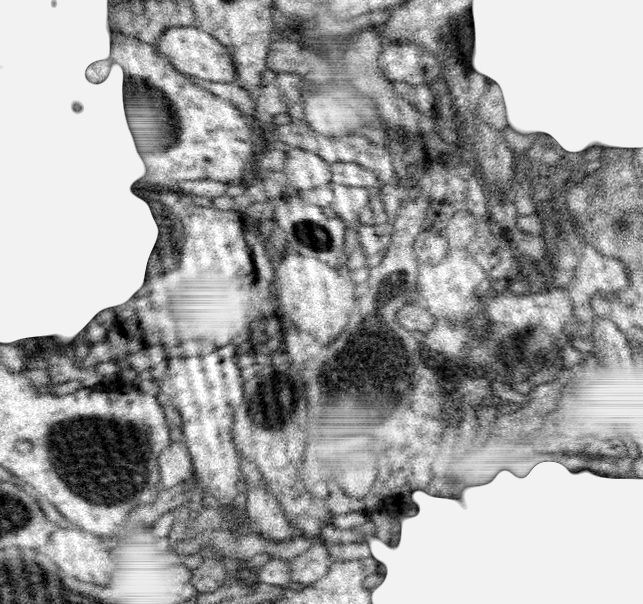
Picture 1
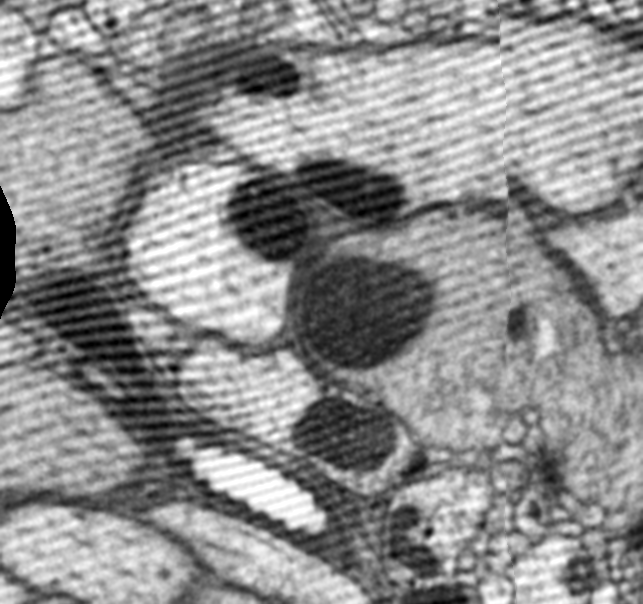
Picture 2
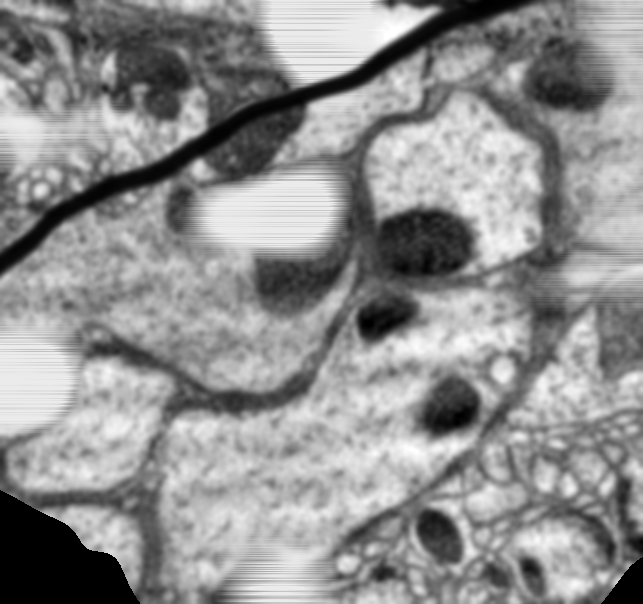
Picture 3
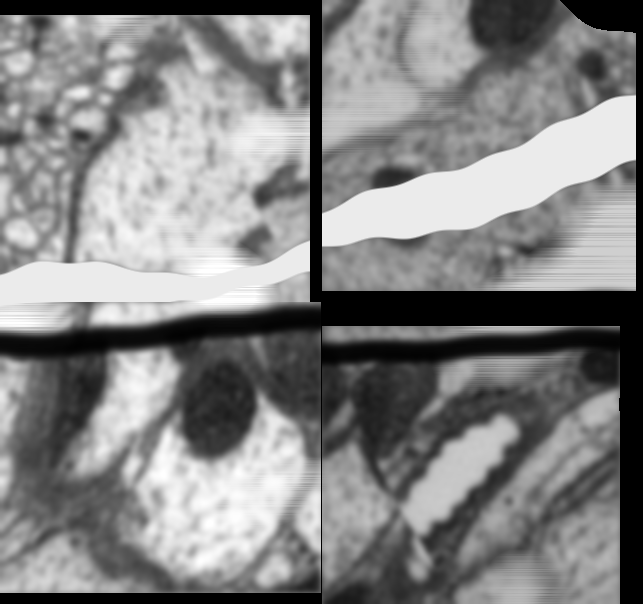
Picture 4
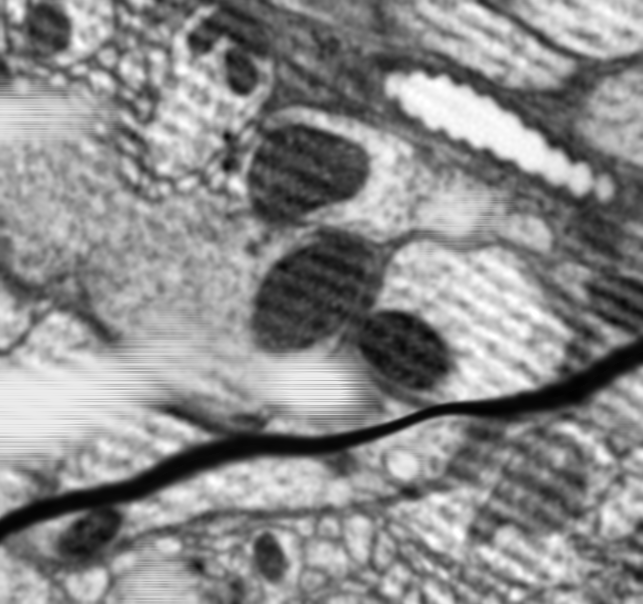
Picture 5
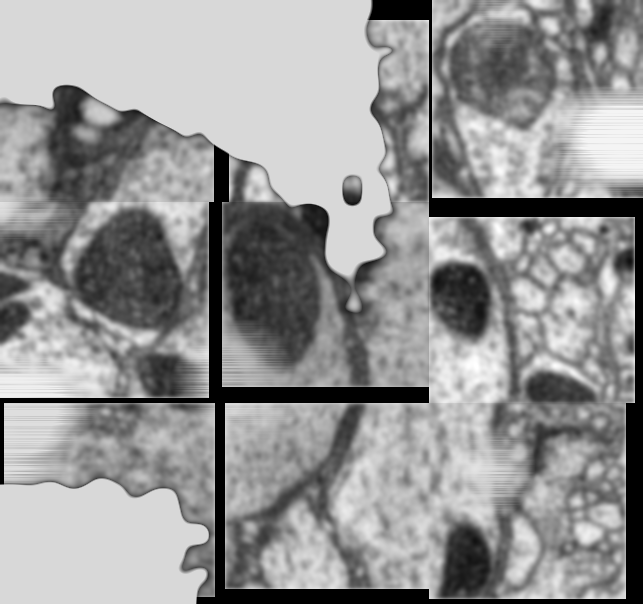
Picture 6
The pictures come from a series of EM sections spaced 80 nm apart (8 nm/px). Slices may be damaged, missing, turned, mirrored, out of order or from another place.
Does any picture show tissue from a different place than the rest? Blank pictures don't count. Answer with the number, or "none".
1

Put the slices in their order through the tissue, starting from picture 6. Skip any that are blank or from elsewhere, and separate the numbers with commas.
6, 3, 5, 2, 4

